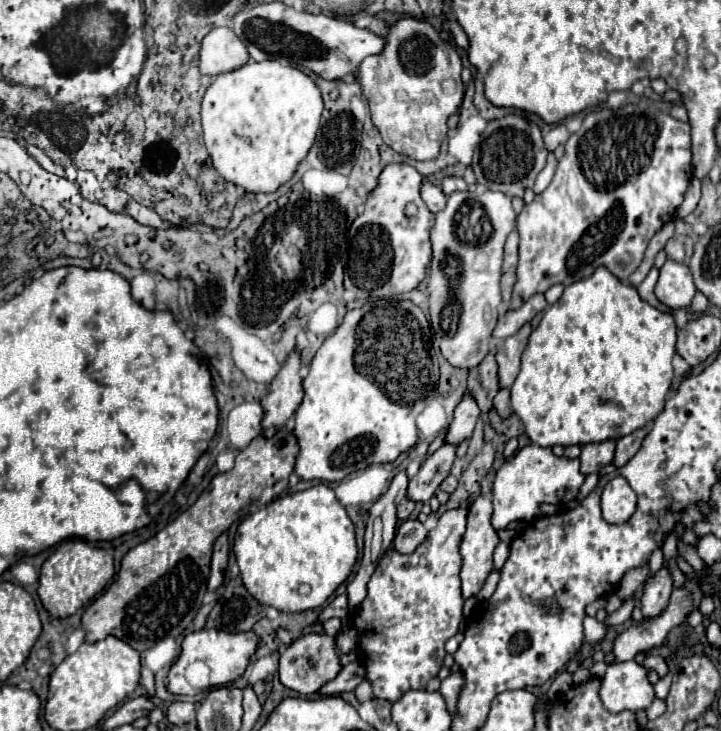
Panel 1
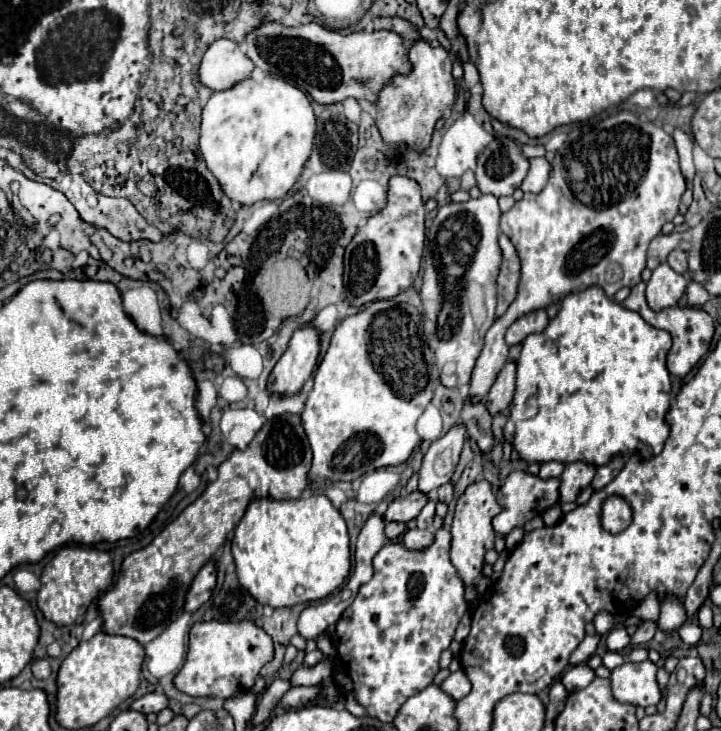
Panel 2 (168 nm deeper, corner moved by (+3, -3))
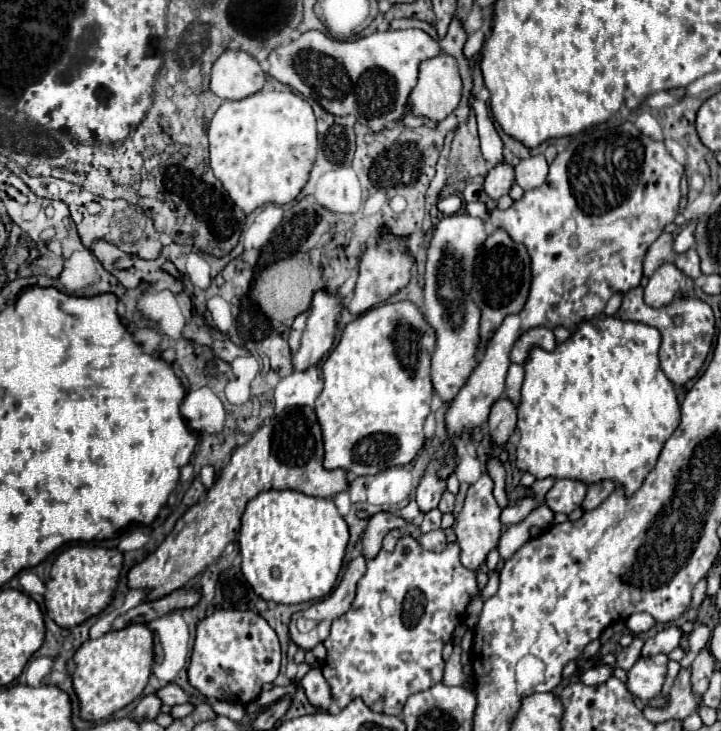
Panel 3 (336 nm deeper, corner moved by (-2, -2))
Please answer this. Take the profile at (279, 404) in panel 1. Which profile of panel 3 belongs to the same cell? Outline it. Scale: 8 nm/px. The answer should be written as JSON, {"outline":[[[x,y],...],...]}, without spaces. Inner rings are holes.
{"outline":[[[319,289],[313,295],[311,307],[305,313],[297,315],[297,319],[291,327],[291,335],[289,335],[289,347],[293,353],[293,367],[297,371],[303,371],[311,365],[317,365],[323,359],[323,355],[331,349],[333,337],[335,337],[335,327],[337,327],[337,317],[339,317],[341,309],[343,309],[343,303],[341,303],[339,295],[333,295],[325,289]]]}

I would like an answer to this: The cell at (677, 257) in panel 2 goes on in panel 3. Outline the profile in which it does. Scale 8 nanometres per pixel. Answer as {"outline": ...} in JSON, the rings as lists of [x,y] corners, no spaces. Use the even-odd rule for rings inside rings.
{"outline":[[[689,249],[689,251],[681,253],[681,255],[677,255],[675,265],[677,265],[677,267],[679,267],[687,277],[691,277],[691,279],[701,277],[701,269],[699,269],[699,255],[697,255],[697,251],[695,251],[695,249]]]}

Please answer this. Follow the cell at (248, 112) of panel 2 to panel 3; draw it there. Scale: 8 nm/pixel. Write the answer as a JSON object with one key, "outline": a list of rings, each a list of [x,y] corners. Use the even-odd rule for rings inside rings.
{"outline":[[[263,89],[241,101],[225,101],[207,134],[209,165],[245,215],[265,203],[287,205],[295,201],[309,179],[319,147],[311,105],[291,91]]]}

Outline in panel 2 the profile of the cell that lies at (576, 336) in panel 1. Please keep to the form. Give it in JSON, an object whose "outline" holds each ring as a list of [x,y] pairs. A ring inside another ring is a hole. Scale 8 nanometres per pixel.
{"outline":[[[592,286],[568,294],[546,330],[530,334],[522,344],[516,394],[508,410],[508,418],[516,424],[514,448],[520,458],[526,462],[558,460],[562,464],[582,460],[602,466],[616,454],[640,452],[644,458],[660,454],[670,432],[664,420],[670,406],[670,372],[666,368],[670,348],[672,336],[668,332],[650,326],[638,312],[608,298],[602,288]],[[604,370],[614,370],[614,374],[598,384],[598,376]]]}

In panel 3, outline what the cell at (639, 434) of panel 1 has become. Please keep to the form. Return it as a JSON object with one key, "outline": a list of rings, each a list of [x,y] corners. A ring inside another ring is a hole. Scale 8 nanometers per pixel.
{"outline":[[[603,481],[603,483],[595,483],[587,487],[587,495],[585,501],[581,503],[583,511],[591,511],[595,507],[599,507],[611,493],[615,491],[615,485],[611,481]]]}

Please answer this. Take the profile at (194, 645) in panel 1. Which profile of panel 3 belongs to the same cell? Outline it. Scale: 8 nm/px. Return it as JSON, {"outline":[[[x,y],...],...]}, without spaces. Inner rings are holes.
{"outline":[[[219,609],[197,623],[197,637],[189,659],[189,683],[205,697],[247,705],[257,699],[265,683],[273,683],[279,675],[281,649],[277,633],[269,623],[253,611]]]}

